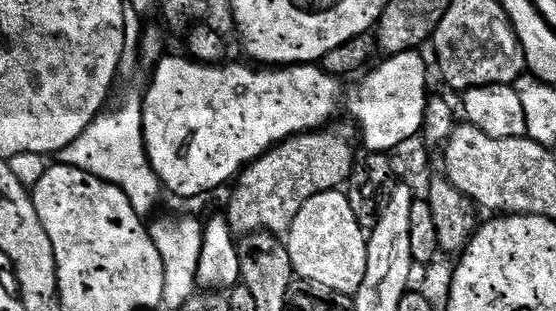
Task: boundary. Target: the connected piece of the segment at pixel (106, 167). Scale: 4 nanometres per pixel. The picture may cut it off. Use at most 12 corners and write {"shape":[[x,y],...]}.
{"shape":[[144,101],[117,108],[58,153],[118,186],[141,218],[162,185],[144,145]]}

